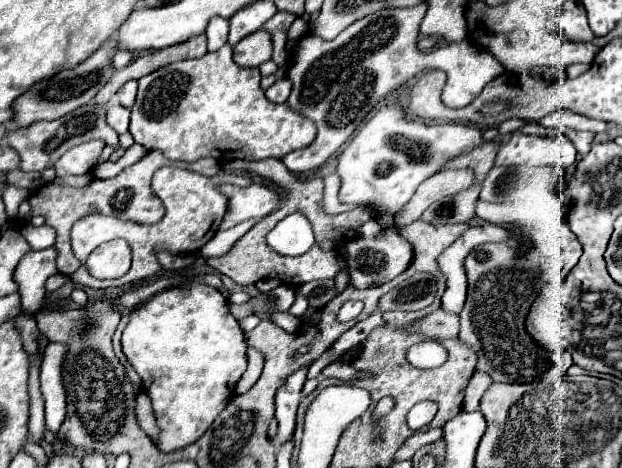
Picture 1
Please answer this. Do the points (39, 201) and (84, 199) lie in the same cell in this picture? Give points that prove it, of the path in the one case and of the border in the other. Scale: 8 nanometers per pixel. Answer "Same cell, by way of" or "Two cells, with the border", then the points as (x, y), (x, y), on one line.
Same cell, by way of (41, 202)

